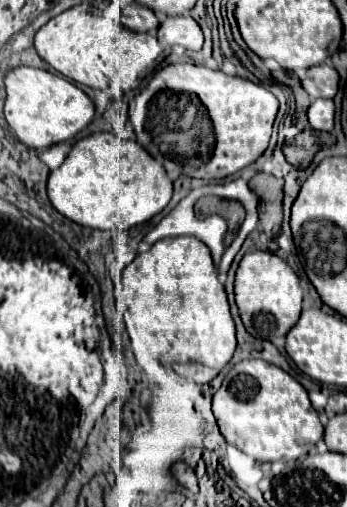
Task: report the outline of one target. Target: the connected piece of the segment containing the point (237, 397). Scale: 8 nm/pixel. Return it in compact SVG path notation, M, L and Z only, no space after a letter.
M247 359L235 365L213 395L213 403L215 419L225 441L257 461L297 459L309 453L323 437L321 421L303 385L263 359Z

